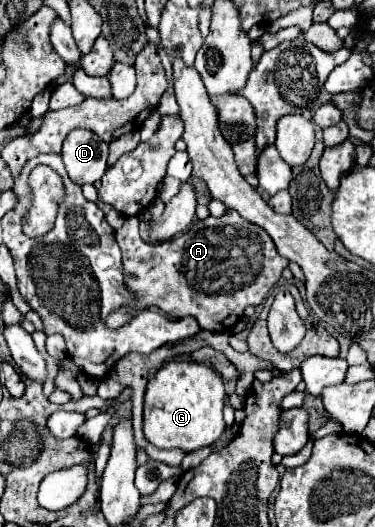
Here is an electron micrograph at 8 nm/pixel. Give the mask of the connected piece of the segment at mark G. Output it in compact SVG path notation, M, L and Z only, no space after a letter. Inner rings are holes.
M168 361L164 363L148 381L144 395L144 435L146 439L160 449L184 449L196 451L200 447L208 447L224 433L226 423L222 417L224 407L224 379L204 363L184 363L184 361Z

